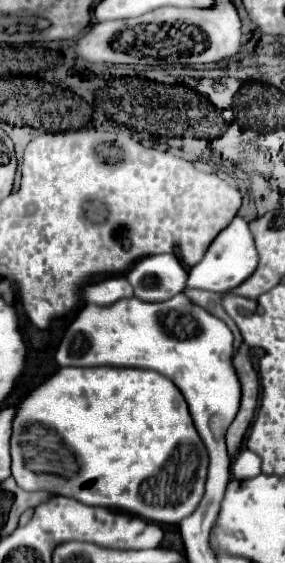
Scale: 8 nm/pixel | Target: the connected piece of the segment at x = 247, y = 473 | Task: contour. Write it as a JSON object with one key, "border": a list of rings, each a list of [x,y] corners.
{"border":[[[242,449],[232,465],[232,473],[236,479],[252,479],[260,475],[260,457],[250,449]]]}

